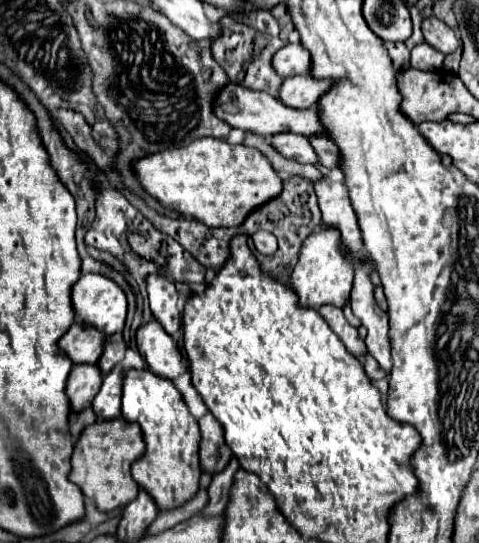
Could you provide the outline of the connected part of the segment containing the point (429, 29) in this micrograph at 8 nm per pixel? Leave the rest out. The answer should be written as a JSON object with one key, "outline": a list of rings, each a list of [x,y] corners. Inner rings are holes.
{"outline":[[[437,17],[423,19],[423,37],[433,49],[441,51],[443,55],[453,53],[459,47],[459,39],[455,31],[447,27],[443,21],[439,21]]]}

